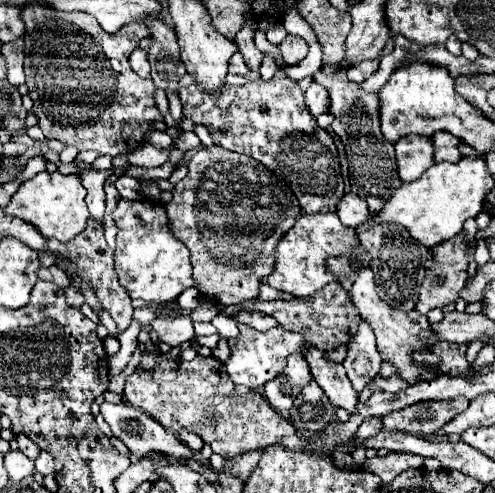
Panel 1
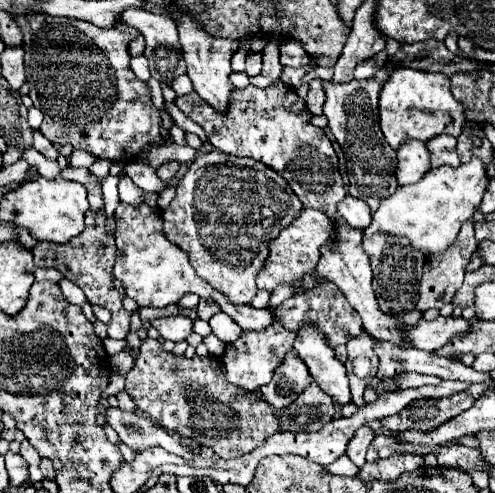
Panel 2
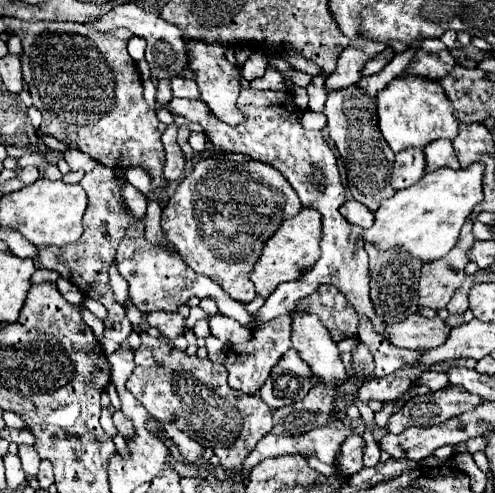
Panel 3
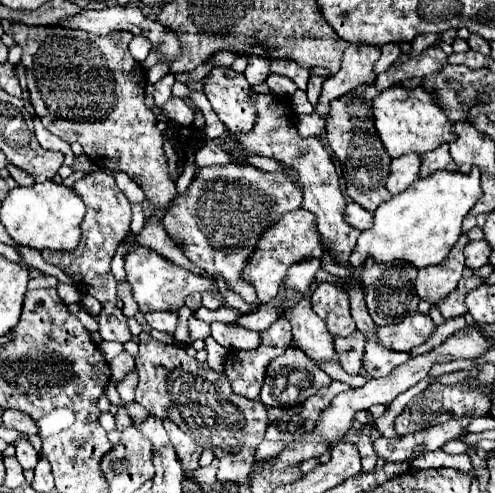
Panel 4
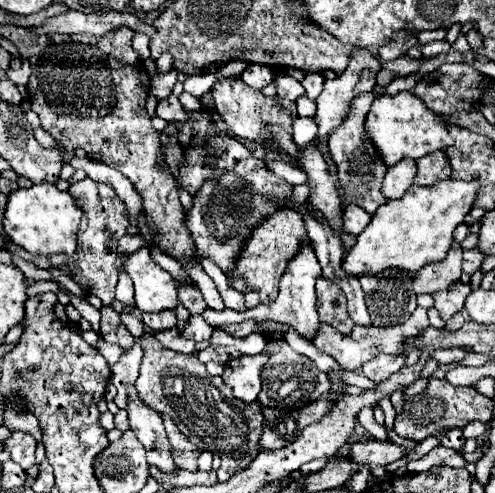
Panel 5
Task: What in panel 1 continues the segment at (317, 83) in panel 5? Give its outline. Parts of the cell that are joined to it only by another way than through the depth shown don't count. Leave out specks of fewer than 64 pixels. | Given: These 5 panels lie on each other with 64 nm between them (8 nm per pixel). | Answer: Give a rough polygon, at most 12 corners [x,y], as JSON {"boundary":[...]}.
{"boundary":[[312,82],[306,90],[306,106],[312,116],[328,108],[328,90]]}

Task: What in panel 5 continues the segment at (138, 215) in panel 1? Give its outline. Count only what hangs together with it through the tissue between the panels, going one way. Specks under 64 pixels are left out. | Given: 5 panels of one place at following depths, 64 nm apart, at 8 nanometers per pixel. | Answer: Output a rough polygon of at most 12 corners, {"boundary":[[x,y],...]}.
{"boundary":[[128,256],[140,312],[178,306],[178,282],[150,258]]}

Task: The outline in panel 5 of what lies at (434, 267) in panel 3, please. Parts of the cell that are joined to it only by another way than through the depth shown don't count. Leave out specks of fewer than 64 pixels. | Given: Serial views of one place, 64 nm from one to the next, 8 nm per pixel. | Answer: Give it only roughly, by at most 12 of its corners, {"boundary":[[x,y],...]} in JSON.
{"boundary":[[462,248],[426,264],[412,278],[416,294],[434,294],[460,280]]}

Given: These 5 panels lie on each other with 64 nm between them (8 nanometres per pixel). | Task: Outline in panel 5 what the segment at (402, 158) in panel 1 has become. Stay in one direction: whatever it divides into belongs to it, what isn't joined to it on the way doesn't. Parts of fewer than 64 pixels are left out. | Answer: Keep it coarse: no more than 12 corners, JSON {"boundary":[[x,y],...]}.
{"boundary":[[402,160],[382,180],[386,200],[402,198],[416,176],[416,162]]}

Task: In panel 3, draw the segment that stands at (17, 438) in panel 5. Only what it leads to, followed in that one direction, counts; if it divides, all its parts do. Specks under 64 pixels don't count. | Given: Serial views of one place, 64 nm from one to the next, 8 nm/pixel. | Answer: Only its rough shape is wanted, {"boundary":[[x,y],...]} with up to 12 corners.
{"boundary":[[18,446],[24,472],[36,476],[40,458],[36,448]]}

